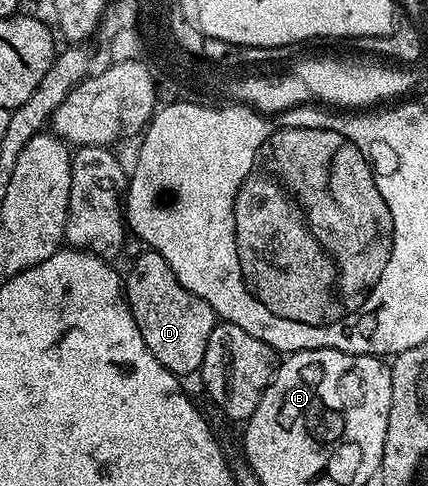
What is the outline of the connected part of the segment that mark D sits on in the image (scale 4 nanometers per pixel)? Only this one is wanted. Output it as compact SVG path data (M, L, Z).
M156 250L142 251L135 263L125 270L125 297L127 307L131 309L133 320L145 340L145 348L157 356L157 360L170 374L184 376L202 371L205 360L205 348L209 348L209 336L217 325L217 315L201 296L189 292L173 276L173 268Z

